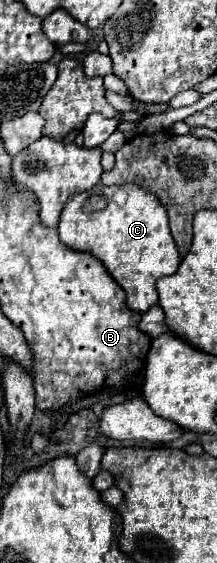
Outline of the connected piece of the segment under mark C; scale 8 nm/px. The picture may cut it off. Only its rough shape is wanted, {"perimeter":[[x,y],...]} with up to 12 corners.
{"perimeter":[[137,184],[75,194],[59,238],[95,256],[127,306],[159,302],[181,262],[165,208]]}

